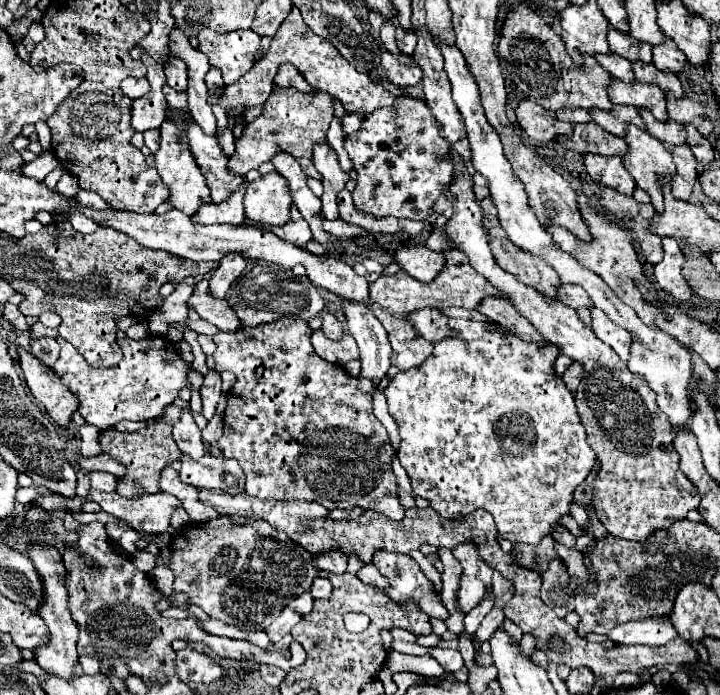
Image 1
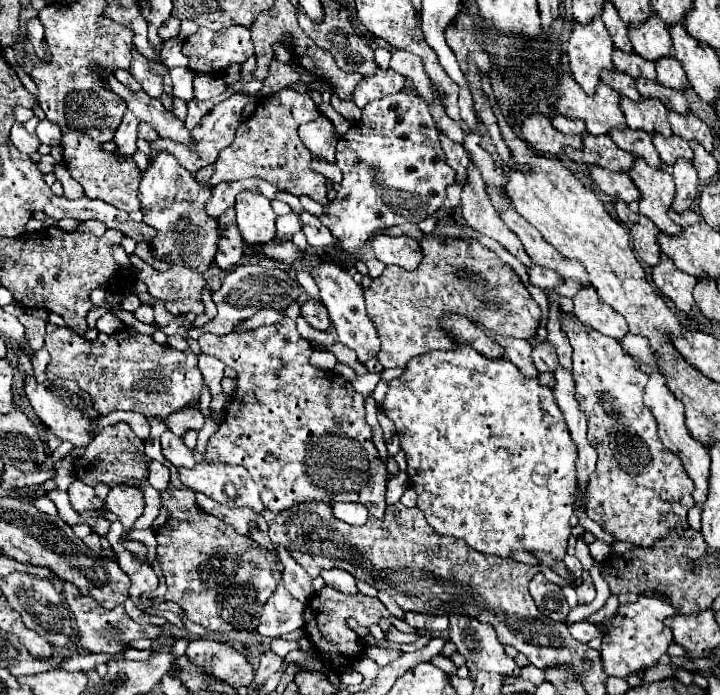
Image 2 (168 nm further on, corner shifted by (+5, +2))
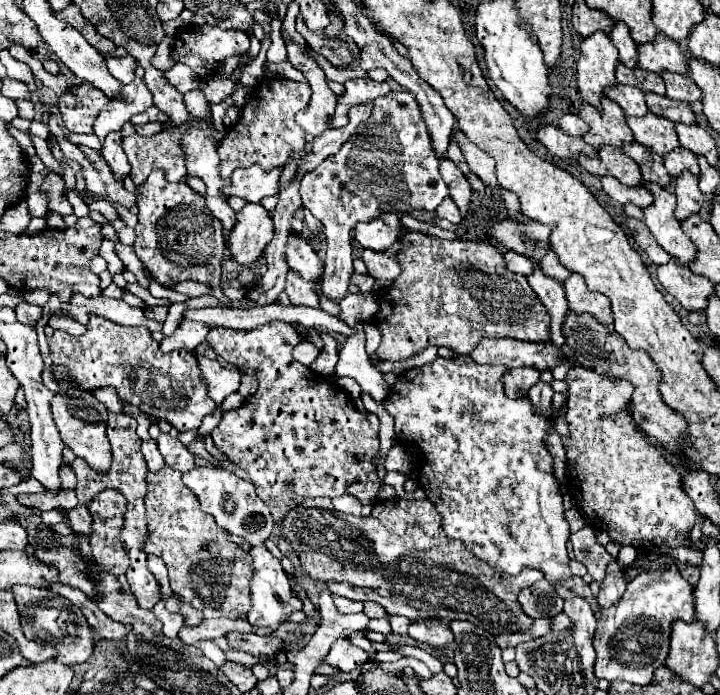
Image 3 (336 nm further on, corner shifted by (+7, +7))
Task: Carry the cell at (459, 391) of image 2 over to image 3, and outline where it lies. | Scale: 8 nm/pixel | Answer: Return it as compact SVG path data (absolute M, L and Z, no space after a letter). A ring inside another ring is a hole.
M438 355L432 363L426 363L424 367L412 367L406 373L400 373L396 383L390 387L390 393L384 401L384 407L396 421L396 439L412 453L412 469L418 473L418 479L416 479L418 487L424 489L426 499L440 513L442 529L446 531L446 535L462 541L476 557L480 557L482 561L486 561L492 567L500 567L504 573L518 575L522 567L534 567L534 569L540 569L550 583L556 583L560 579L570 577L572 573L568 569L570 557L568 557L568 549L566 549L566 543L570 537L570 527L568 527L568 521L564 517L560 481L554 475L554 457L548 451L548 445L544 443L544 437L548 435L552 419L550 419L550 415L540 415L526 395L524 397L508 397L504 393L504 383L502 383L504 373L508 373L508 369L498 367L498 365L474 363L468 355L458 355L452 359L444 359Z

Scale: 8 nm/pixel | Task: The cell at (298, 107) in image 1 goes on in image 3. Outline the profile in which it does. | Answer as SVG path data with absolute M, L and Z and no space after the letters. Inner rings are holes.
M260 81L252 91L248 103L242 109L242 117L232 125L218 145L220 155L220 177L230 177L238 167L260 165L264 171L278 169L288 163L292 153L299 153L306 145L306 133L294 121L294 115L308 105L310 89L308 83L294 81Z

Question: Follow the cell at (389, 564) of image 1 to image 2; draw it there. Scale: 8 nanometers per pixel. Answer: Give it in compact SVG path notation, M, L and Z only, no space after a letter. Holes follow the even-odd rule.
M406 612L406 622L414 630L448 630L448 616L432 616L432 614L418 614L418 612Z

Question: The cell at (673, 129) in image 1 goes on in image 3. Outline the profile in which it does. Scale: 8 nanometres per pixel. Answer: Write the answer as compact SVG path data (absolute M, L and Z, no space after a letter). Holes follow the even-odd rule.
M676 147L676 151L668 153L668 157L664 157L664 165L668 169L668 173L672 177L678 177L682 171L690 171L698 177L700 173L700 167L698 167L698 159L696 155L690 151L690 149L684 149L684 147Z

